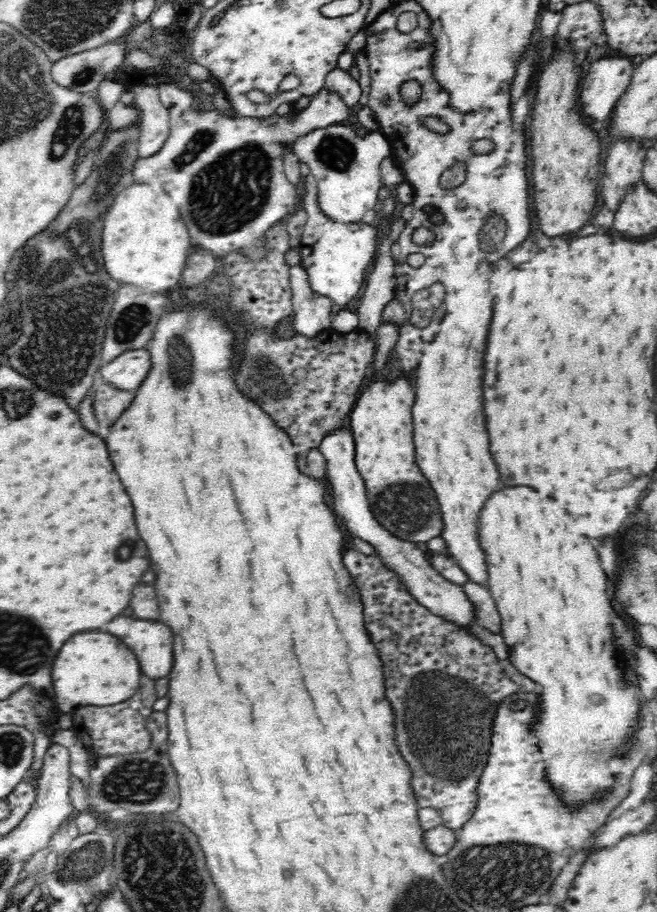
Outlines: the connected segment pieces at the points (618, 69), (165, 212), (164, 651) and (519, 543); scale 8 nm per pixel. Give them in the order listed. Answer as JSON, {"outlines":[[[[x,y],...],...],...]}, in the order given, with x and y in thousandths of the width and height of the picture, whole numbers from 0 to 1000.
{"outlines":[[[[942,60],[919,63],[896,70],[895,79],[889,83],[883,98],[884,120],[895,127],[901,127],[903,132],[919,132],[928,128],[928,123],[935,121],[935,116],[944,106],[953,101],[953,98],[962,90],[965,71],[960,61]]],[[[204,200],[178,212],[174,225],[158,243],[158,265],[155,265],[161,294],[174,305],[210,311],[219,318],[254,320],[256,316],[265,315],[265,311],[275,307],[285,283],[298,272],[301,270],[292,265],[289,254],[274,235],[274,226],[247,203]]],[[[177,678],[164,682],[161,689],[174,697],[186,700],[213,721],[216,735],[231,741],[250,741],[262,732],[262,693],[253,684],[234,680],[213,680],[213,678]]],[[[773,533],[770,537],[755,537],[752,542],[743,544],[743,548],[737,550],[734,559],[728,559],[728,570],[725,570],[725,589],[728,589],[728,598],[737,605],[737,621],[740,630],[743,630],[740,641],[752,655],[755,664],[761,670],[766,686],[766,701],[776,708],[779,719],[776,724],[782,730],[798,737],[801,741],[813,743],[820,752],[826,753],[823,758],[826,773],[823,774],[825,787],[814,796],[814,806],[825,814],[826,820],[837,820],[843,831],[836,836],[833,849],[839,856],[861,866],[861,875],[871,877],[895,877],[907,873],[907,866],[919,864],[928,853],[932,853],[932,844],[941,842],[941,836],[932,828],[938,825],[947,814],[950,807],[956,803],[962,803],[962,798],[968,796],[968,785],[971,785],[971,761],[968,761],[968,726],[962,719],[962,706],[965,706],[965,697],[956,693],[953,684],[947,678],[941,678],[941,673],[935,671],[932,662],[928,662],[928,654],[925,654],[925,632],[916,625],[913,616],[910,616],[910,605],[901,599],[901,592],[889,586],[883,586],[880,581],[880,572],[877,568],[861,561],[861,555],[852,553],[843,546],[822,546],[822,539],[816,535],[801,535],[801,533]]]]}

